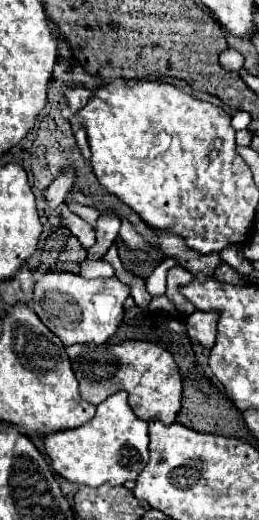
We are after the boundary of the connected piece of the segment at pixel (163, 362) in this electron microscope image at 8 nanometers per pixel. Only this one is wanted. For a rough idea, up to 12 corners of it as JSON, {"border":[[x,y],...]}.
{"border":[[146,340],[66,348],[80,396],[172,424],[182,380]]}

